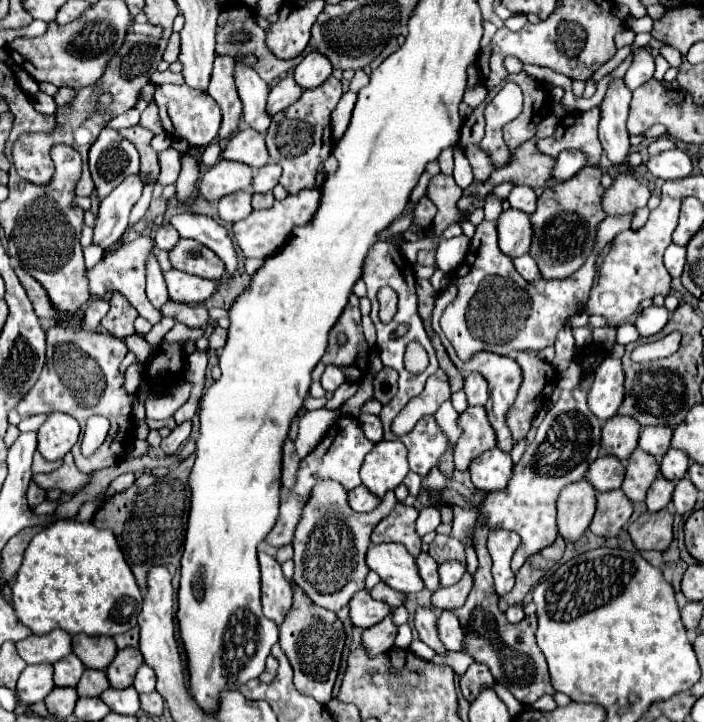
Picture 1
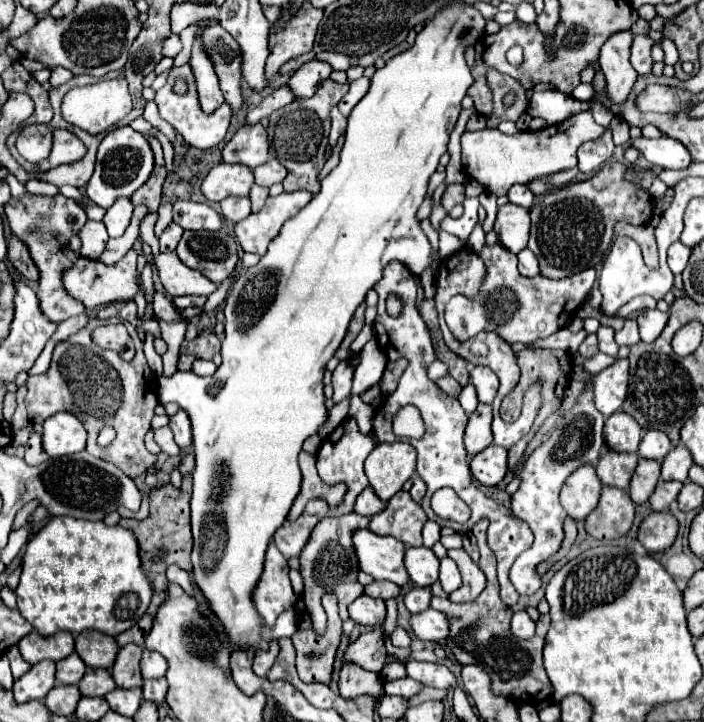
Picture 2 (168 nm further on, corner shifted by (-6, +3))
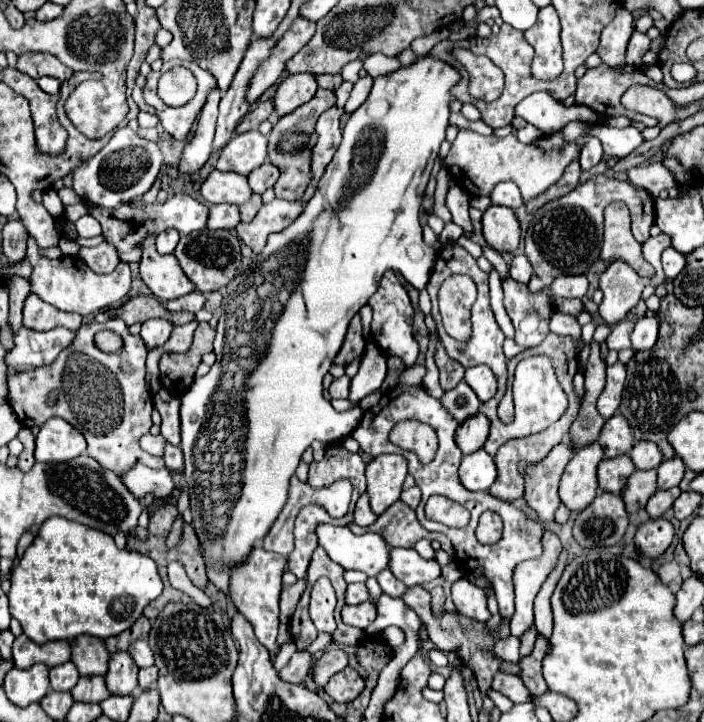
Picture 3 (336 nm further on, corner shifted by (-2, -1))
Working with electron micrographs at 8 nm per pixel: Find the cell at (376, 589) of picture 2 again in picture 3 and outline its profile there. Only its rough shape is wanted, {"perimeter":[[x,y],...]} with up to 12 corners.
{"perimeter":[[364,583],[348,585],[346,603],[360,605],[370,599]]}

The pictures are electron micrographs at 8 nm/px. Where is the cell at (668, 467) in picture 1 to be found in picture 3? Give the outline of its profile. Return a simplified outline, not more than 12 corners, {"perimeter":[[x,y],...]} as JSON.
{"perimeter":[[678,455],[658,467],[658,489],[680,485],[684,461]]}

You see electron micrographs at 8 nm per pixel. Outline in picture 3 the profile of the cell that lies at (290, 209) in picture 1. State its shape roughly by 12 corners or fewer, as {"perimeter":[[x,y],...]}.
{"perimeter":[[274,199],[250,223],[240,241],[258,255],[268,235],[300,217],[302,201]]}

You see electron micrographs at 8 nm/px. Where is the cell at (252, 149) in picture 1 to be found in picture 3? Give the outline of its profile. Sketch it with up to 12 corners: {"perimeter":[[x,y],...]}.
{"perimeter":[[260,131],[236,135],[216,169],[248,175],[266,161]]}

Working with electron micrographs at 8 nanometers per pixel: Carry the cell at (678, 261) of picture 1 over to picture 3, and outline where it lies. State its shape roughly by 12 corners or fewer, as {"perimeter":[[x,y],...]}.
{"perimeter":[[674,247],[662,253],[662,267],[668,279],[684,269],[684,255]]}

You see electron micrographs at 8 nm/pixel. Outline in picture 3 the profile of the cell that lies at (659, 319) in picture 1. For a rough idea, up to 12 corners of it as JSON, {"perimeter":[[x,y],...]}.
{"perimeter":[[642,317],[632,331],[632,349],[652,349],[658,319]]}

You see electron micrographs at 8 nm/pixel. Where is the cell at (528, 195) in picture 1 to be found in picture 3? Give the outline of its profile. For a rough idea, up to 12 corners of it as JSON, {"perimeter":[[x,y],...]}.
{"perimeter":[[500,183],[492,191],[492,203],[518,209],[524,205],[514,183]]}

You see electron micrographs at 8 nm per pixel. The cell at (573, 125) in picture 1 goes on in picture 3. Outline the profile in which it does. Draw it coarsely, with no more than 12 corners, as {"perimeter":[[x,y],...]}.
{"perimeter":[[460,129],[444,163],[472,197],[512,181],[524,201],[580,155],[562,133],[534,143]]}

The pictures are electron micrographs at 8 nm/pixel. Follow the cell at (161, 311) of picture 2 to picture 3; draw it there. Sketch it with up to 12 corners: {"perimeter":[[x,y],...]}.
{"perimeter":[[164,319],[142,323],[146,347],[164,345],[174,325]]}

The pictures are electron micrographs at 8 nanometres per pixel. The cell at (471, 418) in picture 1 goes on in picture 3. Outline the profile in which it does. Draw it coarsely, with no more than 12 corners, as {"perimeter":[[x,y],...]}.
{"perimeter":[[476,413],[456,431],[464,455],[484,447],[490,419]]}

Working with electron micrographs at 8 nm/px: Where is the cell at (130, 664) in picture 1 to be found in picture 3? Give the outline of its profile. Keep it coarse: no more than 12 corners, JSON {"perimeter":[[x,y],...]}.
{"perimeter":[[128,651],[110,657],[104,675],[112,695],[134,695],[138,667]]}

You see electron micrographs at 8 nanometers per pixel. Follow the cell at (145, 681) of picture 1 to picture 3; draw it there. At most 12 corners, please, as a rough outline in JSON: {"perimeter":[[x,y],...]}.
{"perimeter":[[134,641],[128,649],[140,669],[154,665],[148,641]]}

